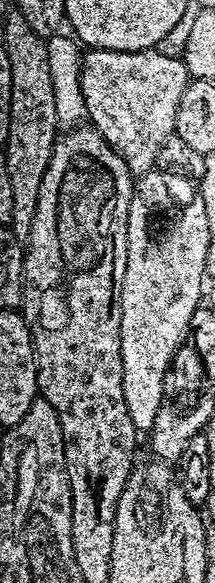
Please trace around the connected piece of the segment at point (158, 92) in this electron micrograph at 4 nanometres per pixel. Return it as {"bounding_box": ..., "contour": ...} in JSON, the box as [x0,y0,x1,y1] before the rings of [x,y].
{"bounding_box":[81,48,189,176],"contour":[[[159,48],[137,52],[88,49],[83,54],[81,92],[85,100],[87,118],[96,132],[111,145],[113,152],[117,152],[117,156],[125,160],[132,176],[148,174],[156,169],[155,161],[157,152],[161,152],[161,144],[165,144],[165,140],[175,134],[177,108],[189,81],[187,65],[183,63],[182,57],[170,58],[161,51]]]}

